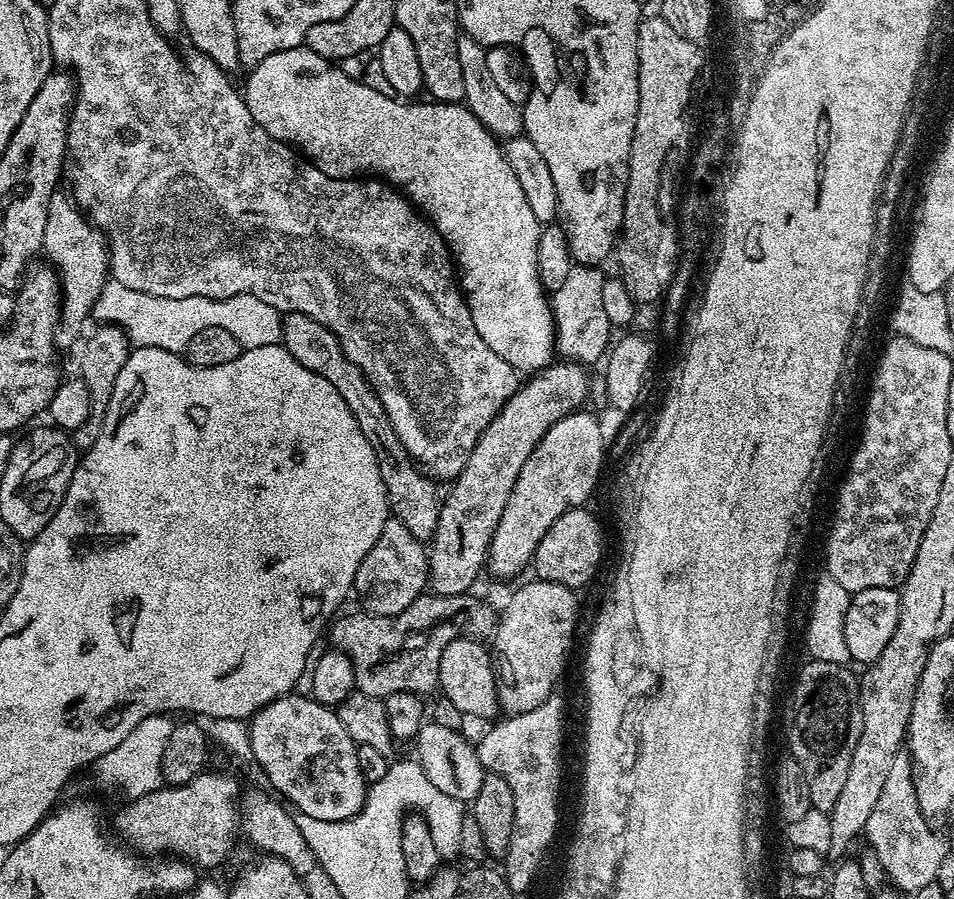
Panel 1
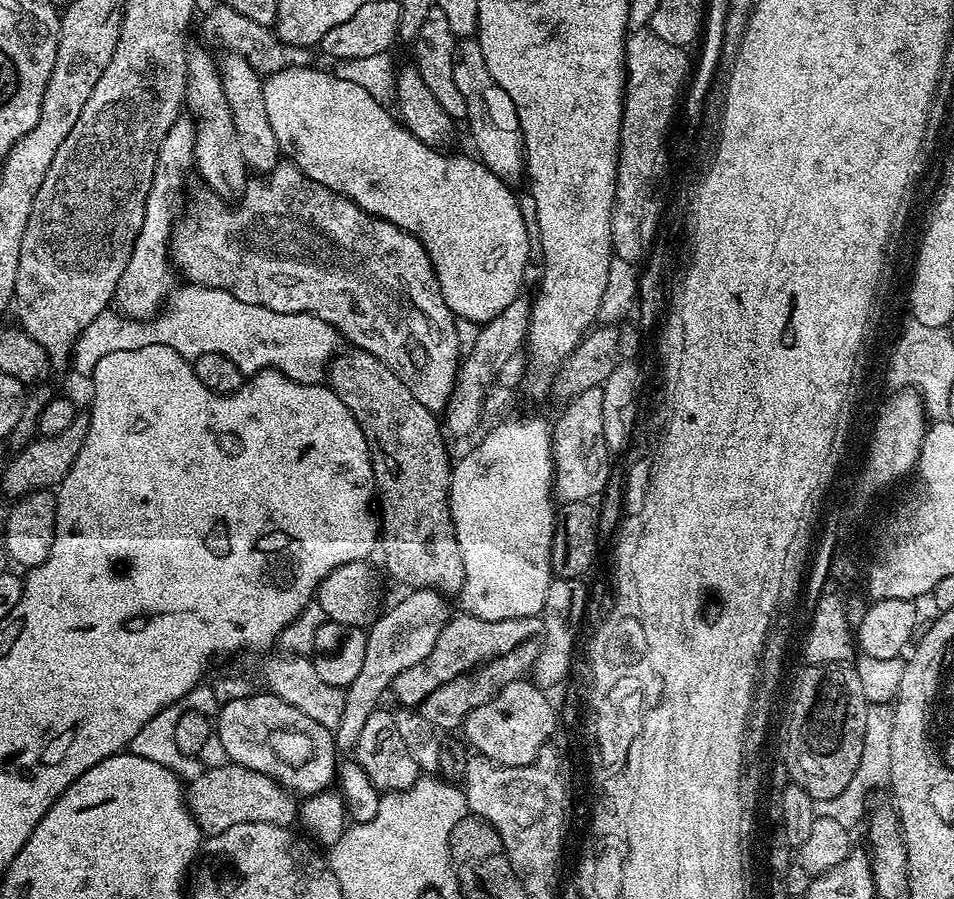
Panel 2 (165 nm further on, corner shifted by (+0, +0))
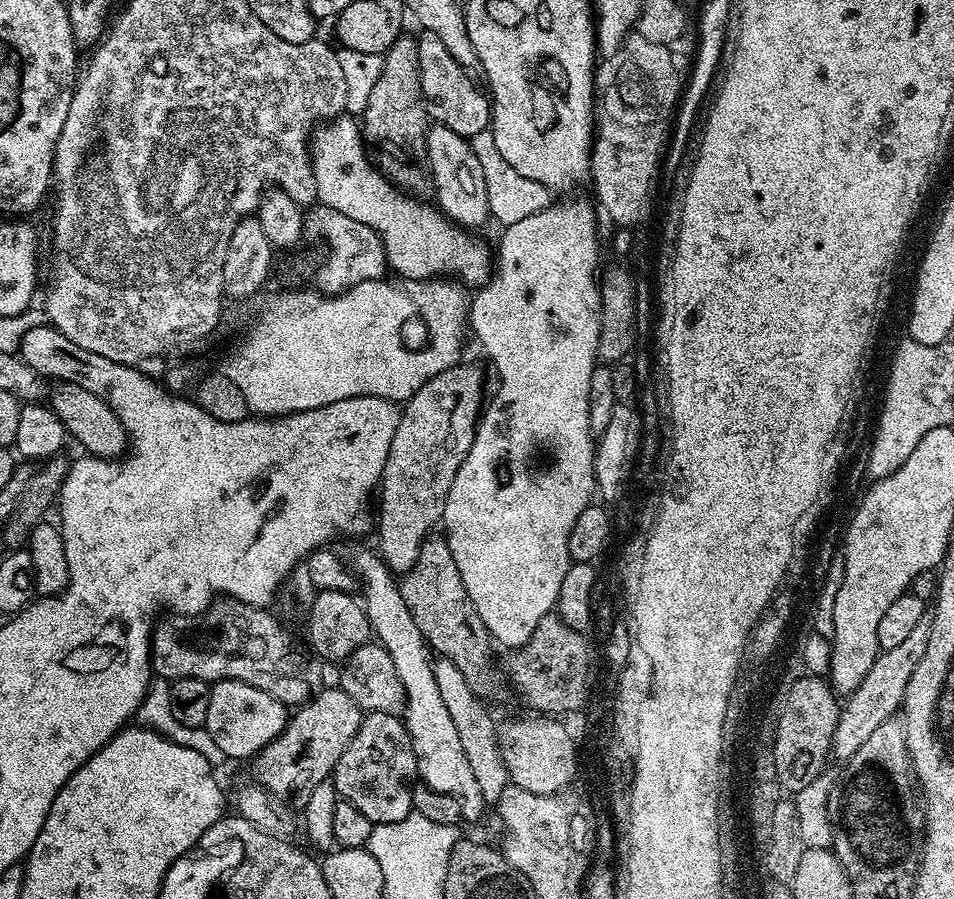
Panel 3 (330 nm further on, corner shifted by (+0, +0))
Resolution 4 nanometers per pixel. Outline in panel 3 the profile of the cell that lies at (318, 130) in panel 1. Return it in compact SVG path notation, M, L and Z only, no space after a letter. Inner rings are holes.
M341 114L335 120L321 123L310 137L316 200L326 205L327 208L346 214L346 218L354 218L354 222L362 222L362 226L370 226L370 230L377 232L384 243L384 257L388 259L388 268L396 271L395 275L405 281L419 282L433 278L455 278L465 286L487 284L494 275L493 249L488 249L476 237L479 235L461 228L459 224L452 223L439 207L431 203L430 205L423 204L420 201L423 199L405 192L403 188L396 187L383 172L377 170L370 159L361 125L357 121L355 124L351 118L353 118L351 115Z

